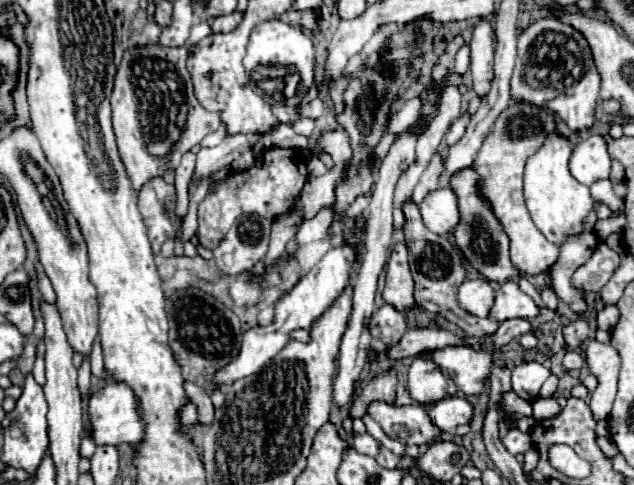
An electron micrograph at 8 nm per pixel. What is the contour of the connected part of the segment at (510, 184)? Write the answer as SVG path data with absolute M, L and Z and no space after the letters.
M513 102L495 120L491 132L483 140L483 146L479 148L473 160L473 166L471 166L481 176L481 182L479 182L481 198L491 206L495 218L499 220L499 224L503 226L505 234L511 240L513 266L521 274L527 274L527 276L537 276L541 272L547 272L559 256L559 248L547 242L547 238L535 228L525 208L525 198L523 198L525 164L529 156L533 156L543 146L547 136L555 132L557 132L557 124L555 124L553 114L547 114L533 104Z

